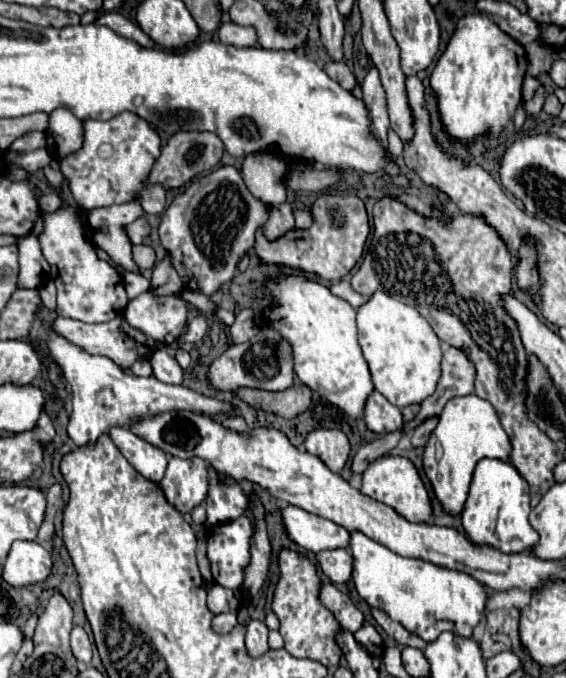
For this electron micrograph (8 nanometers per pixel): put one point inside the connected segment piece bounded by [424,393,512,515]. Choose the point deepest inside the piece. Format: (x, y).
(468, 429)

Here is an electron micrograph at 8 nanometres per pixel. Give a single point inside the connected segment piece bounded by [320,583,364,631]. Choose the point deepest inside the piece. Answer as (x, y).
(348, 616)

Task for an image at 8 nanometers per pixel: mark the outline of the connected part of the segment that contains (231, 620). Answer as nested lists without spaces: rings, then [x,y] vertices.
[[[222,613],[220,615],[215,615],[212,619],[212,629],[216,633],[228,633],[236,627],[237,615],[234,613]]]

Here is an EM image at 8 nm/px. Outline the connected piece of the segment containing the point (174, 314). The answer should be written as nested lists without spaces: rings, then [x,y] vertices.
[[[146,291],[128,303],[124,319],[156,343],[170,345],[186,325],[186,303],[178,295],[158,297]]]

